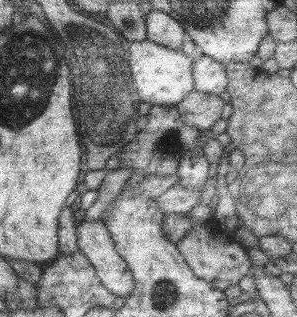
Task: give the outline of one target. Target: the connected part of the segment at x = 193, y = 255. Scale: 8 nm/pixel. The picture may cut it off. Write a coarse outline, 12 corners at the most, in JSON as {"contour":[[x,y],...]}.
{"contour":[[217,218],[176,250],[193,276],[223,291],[251,260]]}

